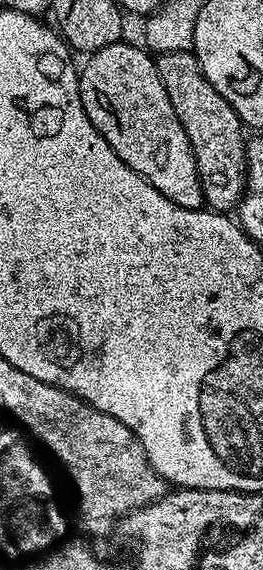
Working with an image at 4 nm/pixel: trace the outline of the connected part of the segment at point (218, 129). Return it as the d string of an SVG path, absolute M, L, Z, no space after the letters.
M192 51L163 52L156 57L156 61L159 78L163 78L163 86L191 142L205 204L215 212L232 213L241 203L241 195L245 192L246 129L227 98L223 98L223 94L219 94L219 90L207 82Z

